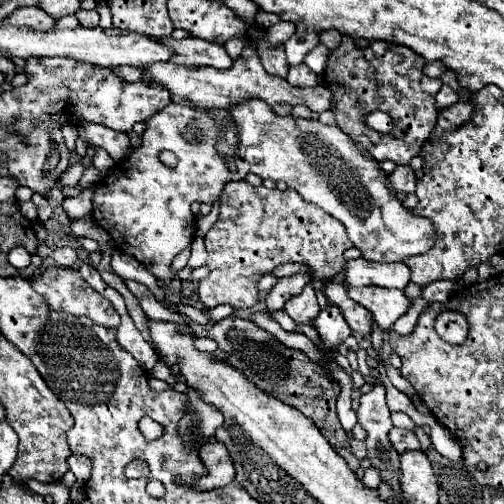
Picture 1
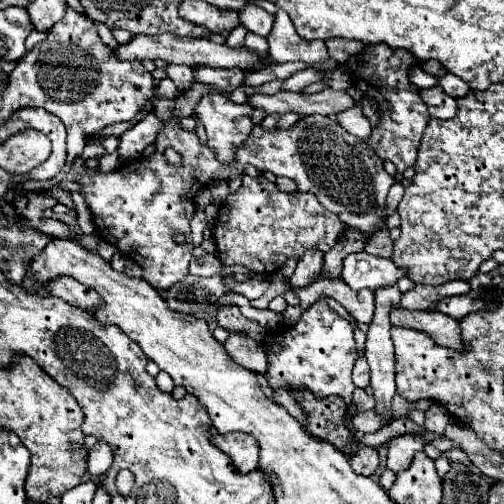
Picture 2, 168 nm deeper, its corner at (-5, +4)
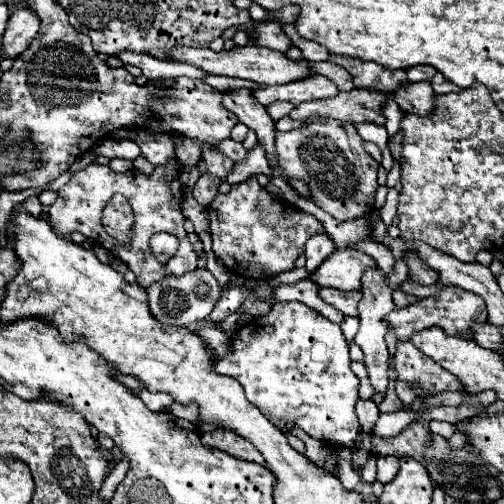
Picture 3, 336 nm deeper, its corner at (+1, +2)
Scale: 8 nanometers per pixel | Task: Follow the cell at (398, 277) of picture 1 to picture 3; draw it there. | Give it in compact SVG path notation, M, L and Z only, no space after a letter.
M336 250L310 278L322 288L360 290L360 278L366 268L376 268L376 262L368 254L358 250Z

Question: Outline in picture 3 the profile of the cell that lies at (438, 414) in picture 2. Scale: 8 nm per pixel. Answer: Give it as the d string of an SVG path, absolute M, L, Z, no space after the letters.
M412 422L394 438L378 438L372 436L372 454L376 456L410 456L414 460L422 460L422 452L430 446L430 430L428 424Z

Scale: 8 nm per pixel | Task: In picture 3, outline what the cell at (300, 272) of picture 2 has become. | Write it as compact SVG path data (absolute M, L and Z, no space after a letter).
M316 234L316 238L310 238L306 242L306 268L308 272L314 272L324 258L328 258L336 246L332 246L332 238L328 234Z

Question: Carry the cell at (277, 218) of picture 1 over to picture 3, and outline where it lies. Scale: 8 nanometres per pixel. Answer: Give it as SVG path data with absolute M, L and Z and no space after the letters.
M256 178L232 186L228 194L218 194L206 212L216 256L234 276L260 282L270 280L274 274L294 270L294 262L304 252L306 240L324 232L324 226L312 214L272 198Z

